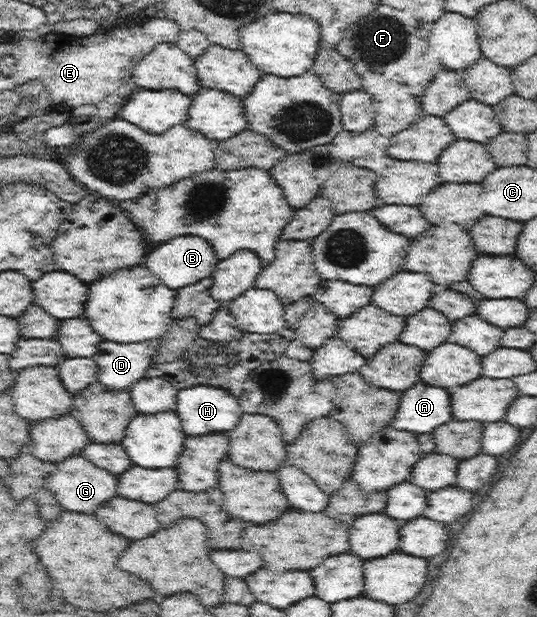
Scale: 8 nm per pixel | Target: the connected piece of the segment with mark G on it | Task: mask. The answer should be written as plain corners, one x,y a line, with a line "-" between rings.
82,456
68,457
66,461
57,463
57,472
47,479
50,489
58,498
65,511
72,513
96,513
102,505
118,495
118,477
88,458

